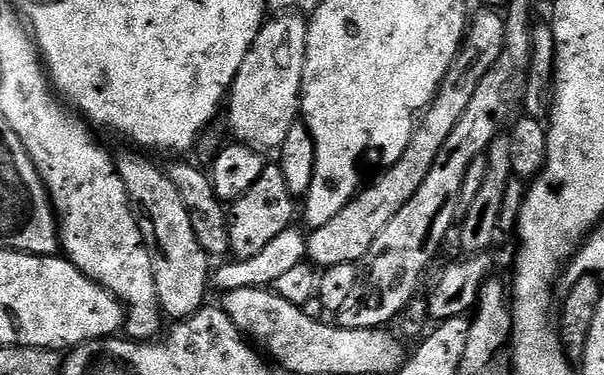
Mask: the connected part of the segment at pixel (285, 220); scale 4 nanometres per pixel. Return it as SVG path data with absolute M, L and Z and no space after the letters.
M278 164L264 165L261 176L257 176L255 183L244 194L229 206L229 240L231 241L231 254L240 262L259 255L281 232L292 229L291 222L297 218L297 198L289 192L289 184L285 184L285 172L281 172Z

